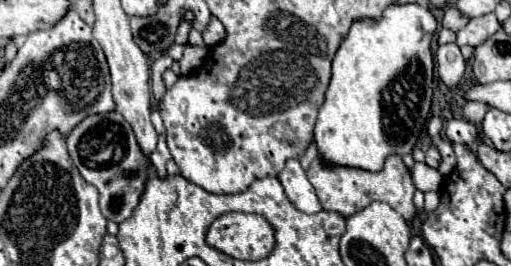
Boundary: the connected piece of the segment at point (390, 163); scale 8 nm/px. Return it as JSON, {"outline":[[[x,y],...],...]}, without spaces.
{"outline":[[[390,155],[386,159],[386,165],[382,171],[362,171],[362,169],[348,169],[348,167],[326,167],[320,163],[320,159],[314,159],[310,169],[306,171],[312,187],[316,189],[316,195],[322,203],[322,209],[326,211],[338,211],[344,217],[350,217],[364,207],[368,207],[372,201],[388,203],[394,211],[398,211],[406,221],[410,221],[416,215],[416,207],[412,201],[412,195],[416,191],[410,171],[402,163],[402,157]]]}

